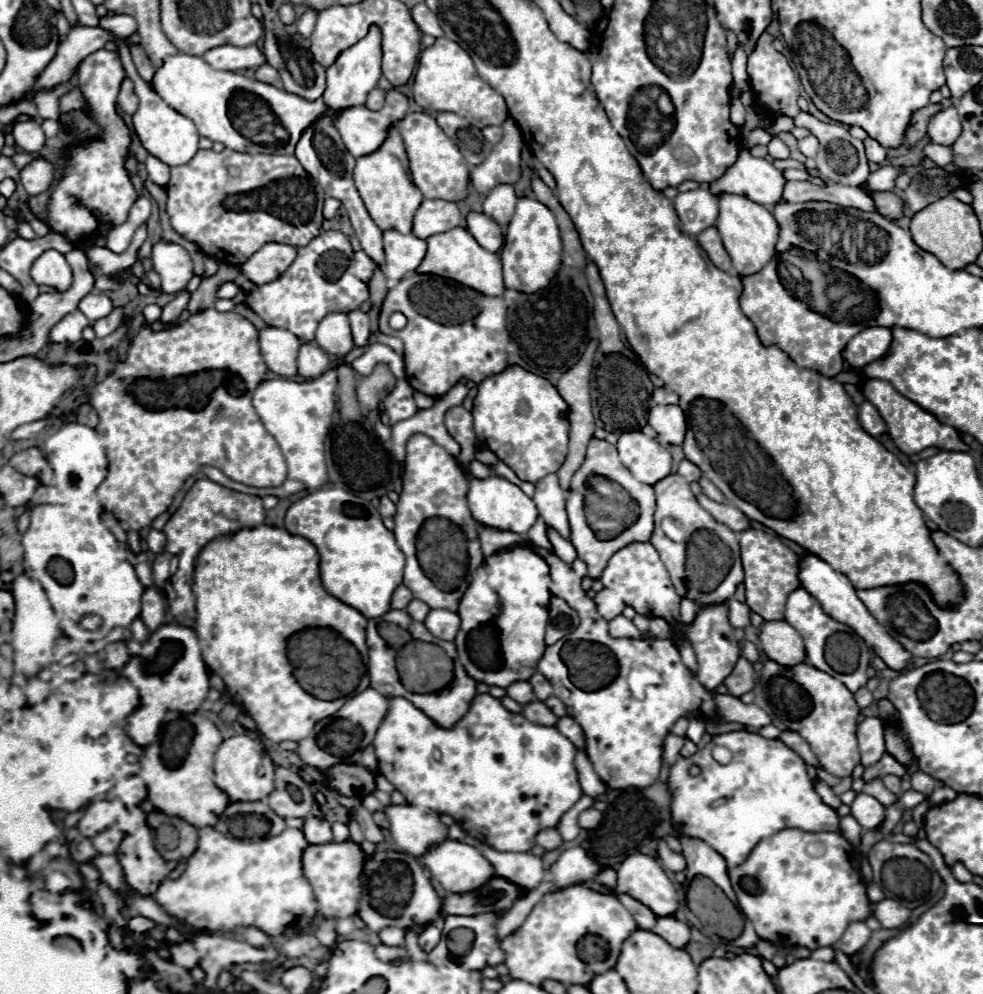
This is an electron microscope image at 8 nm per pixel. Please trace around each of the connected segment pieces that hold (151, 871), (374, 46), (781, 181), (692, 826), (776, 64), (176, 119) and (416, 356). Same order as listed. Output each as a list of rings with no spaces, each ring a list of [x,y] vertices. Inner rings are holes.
[[[148,826],[126,836],[120,844],[118,856],[126,882],[130,882],[130,888],[142,896],[150,896],[156,890],[156,884],[166,878],[166,862],[154,848],[152,830]]]
[[[376,26],[370,28],[368,36],[362,38],[358,44],[354,44],[352,48],[344,50],[336,64],[332,64],[328,70],[326,70],[326,78],[328,78],[328,86],[326,86],[326,92],[324,92],[324,102],[330,110],[338,112],[342,108],[348,108],[348,106],[354,106],[354,104],[364,104],[366,102],[366,96],[372,88],[376,88],[378,84],[378,78],[382,76],[380,72],[380,54],[382,54],[382,48],[380,48],[380,32]]]
[[[742,148],[736,164],[730,166],[720,180],[710,184],[710,192],[740,194],[752,202],[774,206],[782,202],[784,186],[786,178],[782,170],[774,168],[774,164],[770,164],[766,158],[750,156],[750,150]]]
[[[746,730],[714,736],[694,756],[680,756],[670,768],[668,790],[672,790],[672,822],[678,834],[700,838],[722,854],[730,868],[744,862],[762,838],[784,828],[836,832],[840,824],[836,810],[824,804],[816,794],[814,782],[806,774],[804,760],[780,740],[768,740]],[[718,744],[732,752],[732,760],[724,766],[712,758],[712,748]],[[692,764],[702,768],[698,776],[688,774]],[[720,798],[730,800],[718,806],[716,800]]]
[[[764,32],[760,36],[756,50],[748,56],[748,76],[750,76],[750,84],[752,84],[752,90],[756,94],[758,104],[770,108],[776,114],[778,112],[786,114],[790,118],[794,118],[800,112],[800,108],[796,106],[796,100],[801,95],[803,87],[786,56],[772,48],[772,36],[768,32]]]
[[[114,40],[116,44],[116,52],[120,54],[120,60],[122,60],[122,66],[126,70],[126,76],[134,82],[136,86],[136,96],[140,98],[140,106],[136,110],[136,114],[132,116],[132,122],[134,122],[134,130],[138,134],[138,138],[142,140],[144,148],[160,158],[162,162],[166,162],[168,166],[180,166],[180,164],[186,164],[188,160],[194,158],[194,154],[198,152],[198,130],[194,126],[194,122],[186,116],[182,116],[180,112],[176,112],[174,108],[170,108],[136,72],[134,68],[134,62],[132,62],[132,56],[130,56],[130,48],[124,40]]]
[[[406,274],[392,290],[388,290],[388,298],[380,312],[380,332],[404,342],[406,380],[414,386],[414,390],[432,398],[444,396],[462,378],[478,384],[508,366],[504,298],[484,296],[454,280],[434,274]],[[392,312],[406,314],[408,324],[404,330],[396,332],[388,326]]]

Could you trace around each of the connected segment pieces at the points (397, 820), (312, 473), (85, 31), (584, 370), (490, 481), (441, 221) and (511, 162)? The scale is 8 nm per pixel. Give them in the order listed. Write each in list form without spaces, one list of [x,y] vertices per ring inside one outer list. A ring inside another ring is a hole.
[[[390,804],[384,808],[384,814],[390,822],[388,830],[398,848],[416,858],[446,838],[446,826],[440,822],[438,814],[430,810],[410,804]]]
[[[330,368],[322,376],[306,382],[296,382],[296,380],[286,380],[286,378],[274,378],[274,380],[264,380],[252,398],[254,410],[264,424],[264,428],[274,436],[278,442],[286,464],[288,464],[288,478],[284,484],[278,488],[250,488],[246,484],[230,480],[226,474],[222,474],[218,468],[204,466],[202,474],[230,490],[246,492],[246,494],[256,494],[256,496],[266,496],[274,494],[278,498],[286,498],[290,494],[302,492],[302,490],[318,490],[328,482],[328,472],[326,472],[326,462],[324,462],[324,440],[332,422],[334,414],[334,390],[336,390],[336,370]]]
[[[72,26],[68,36],[60,42],[54,60],[44,68],[40,78],[34,82],[32,90],[26,94],[26,100],[32,102],[38,92],[46,92],[60,84],[70,82],[70,78],[78,70],[78,64],[92,52],[104,48],[104,44],[114,38],[116,38],[114,34],[110,34],[108,30],[104,30],[100,26],[98,28]]]
[[[598,340],[588,342],[586,352],[582,354],[582,358],[580,358],[570,370],[566,370],[566,372],[562,374],[562,378],[558,380],[558,386],[556,386],[558,392],[560,392],[560,396],[562,396],[562,398],[568,402],[568,406],[570,406],[570,424],[572,424],[572,428],[570,428],[570,444],[568,444],[568,456],[566,456],[564,464],[560,466],[560,470],[556,472],[558,478],[560,478],[560,486],[562,486],[564,490],[568,490],[572,474],[574,474],[574,472],[578,470],[578,466],[584,462],[586,446],[588,446],[588,442],[590,442],[590,438],[592,438],[592,434],[594,434],[594,416],[592,416],[592,406],[590,406],[590,388],[588,388],[588,384],[590,384],[592,358],[594,358],[596,348],[598,348]]]
[[[492,474],[490,478],[484,478],[484,480],[480,480],[480,478],[468,480],[468,504],[470,504],[472,516],[476,522],[498,528],[498,530],[510,530],[516,534],[526,534],[538,518],[538,512],[536,512],[532,498],[526,496],[510,480],[496,476],[496,474]]]
[[[424,200],[416,212],[412,234],[426,240],[434,234],[448,232],[460,224],[460,212],[448,200]]]
[[[508,116],[502,124],[504,135],[494,146],[492,154],[470,170],[470,182],[474,190],[486,194],[498,184],[514,184],[520,178],[520,150],[522,150],[522,134],[516,126],[514,118]]]

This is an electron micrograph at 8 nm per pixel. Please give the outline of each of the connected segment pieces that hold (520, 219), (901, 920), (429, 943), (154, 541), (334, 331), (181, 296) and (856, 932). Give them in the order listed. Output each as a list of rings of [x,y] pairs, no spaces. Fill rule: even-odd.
[[[518,198],[516,212],[508,226],[506,242],[500,256],[506,288],[532,294],[548,286],[548,282],[556,276],[562,260],[562,240],[552,210],[548,210],[548,206],[544,206],[542,202],[536,202],[536,198]]]
[[[884,898],[878,904],[874,904],[874,916],[884,928],[900,928],[910,918],[910,910],[892,898]]]
[[[428,924],[428,926],[420,932],[418,942],[420,942],[420,948],[422,948],[424,952],[432,952],[432,950],[434,950],[434,946],[440,942],[440,938],[442,938],[440,928],[438,928],[438,926],[434,926],[434,924]]]
[[[150,530],[148,538],[146,538],[148,550],[152,550],[154,554],[160,554],[164,550],[164,542],[166,542],[166,538],[164,538],[164,534],[160,530]]]
[[[328,314],[316,330],[316,344],[334,356],[346,356],[352,348],[352,334],[346,314]]]
[[[188,290],[178,292],[178,294],[164,306],[164,310],[162,310],[162,322],[168,322],[168,324],[174,322],[174,320],[184,312],[188,300],[190,300],[190,292],[188,292]]]
[[[852,922],[852,924],[846,928],[844,936],[840,938],[838,948],[840,948],[844,954],[852,956],[852,954],[856,954],[856,952],[868,942],[868,938],[870,938],[870,928],[868,928],[864,922]]]

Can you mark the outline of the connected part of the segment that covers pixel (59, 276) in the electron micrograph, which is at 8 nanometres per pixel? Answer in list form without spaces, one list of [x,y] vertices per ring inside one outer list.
[[[44,252],[34,264],[32,264],[32,270],[30,270],[30,276],[32,280],[42,286],[54,286],[58,288],[60,292],[68,290],[68,286],[72,284],[72,270],[66,262],[64,256],[60,256],[60,252]]]

